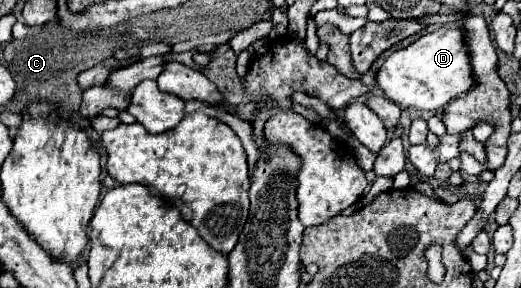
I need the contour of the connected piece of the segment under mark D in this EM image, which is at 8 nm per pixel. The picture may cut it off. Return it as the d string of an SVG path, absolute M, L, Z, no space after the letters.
M438 29L426 33L406 49L394 51L378 71L378 87L400 107L442 109L454 97L466 93L474 85L470 53L466 47L464 29Z

